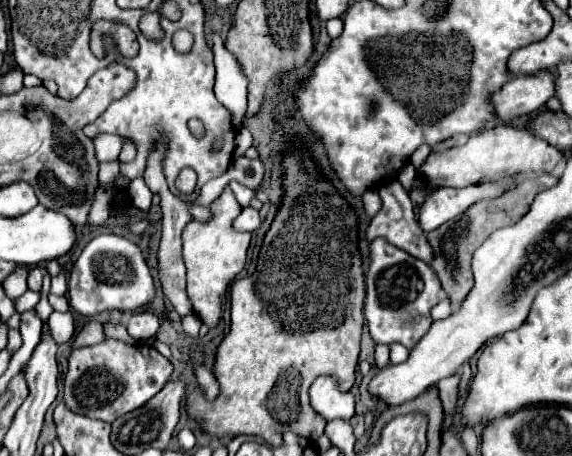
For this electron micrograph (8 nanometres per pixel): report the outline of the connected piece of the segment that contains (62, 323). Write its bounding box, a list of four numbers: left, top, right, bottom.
[47,311,73,345]

